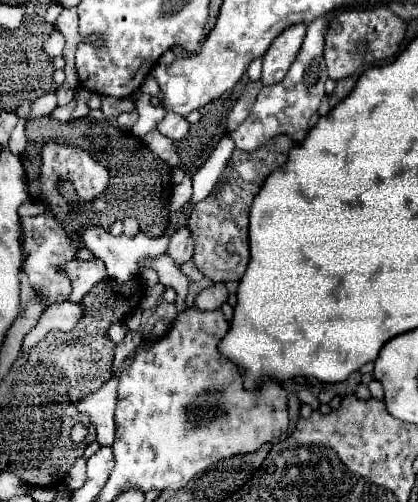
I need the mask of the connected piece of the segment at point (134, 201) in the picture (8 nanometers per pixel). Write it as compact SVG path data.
M51 116L31 118L25 124L25 134L27 134L27 148L23 152L23 168L27 174L31 196L39 196L39 180L37 180L39 178L39 150L43 142L55 140L59 144L81 146L95 158L101 158L101 162L105 162L105 166L111 170L109 190L91 202L93 222L109 230L109 226L115 220L135 218L141 224L141 232L159 236L165 230L167 218L169 218L169 196L173 188L171 168L155 152L151 152L141 138L133 136L131 132L111 126L107 120L95 120L91 116L69 120L69 122L59 122Z

